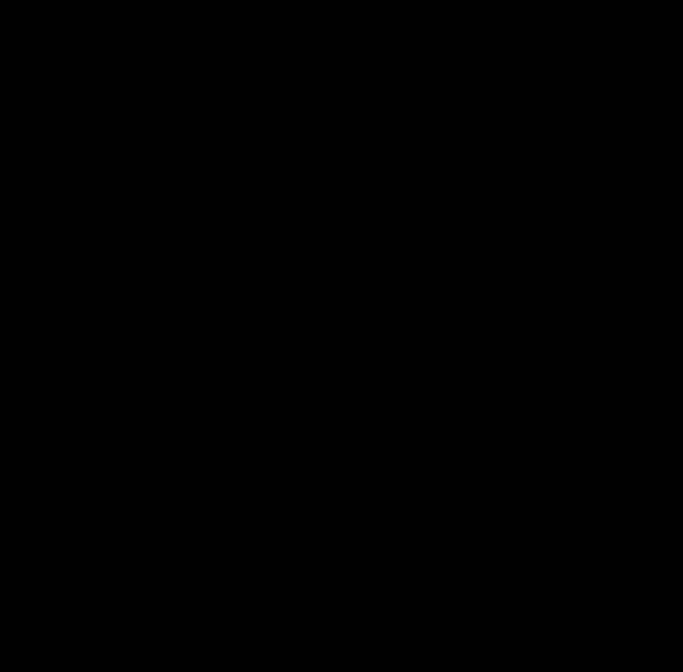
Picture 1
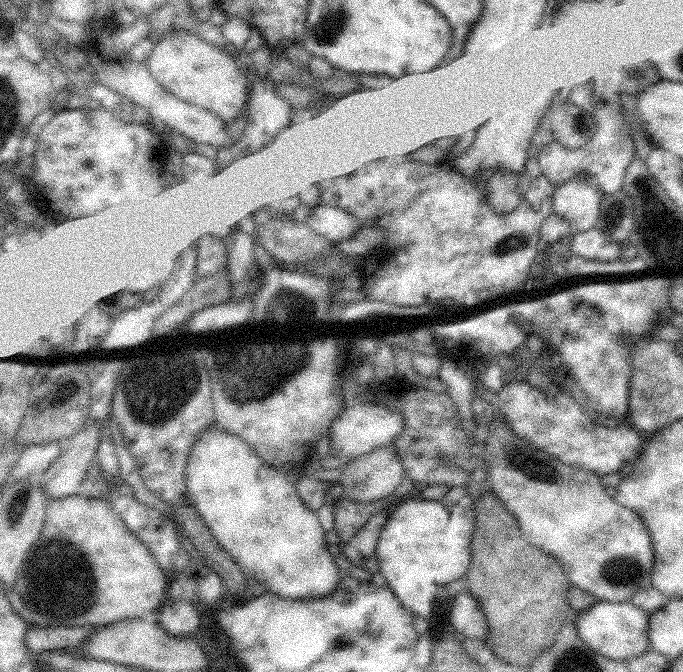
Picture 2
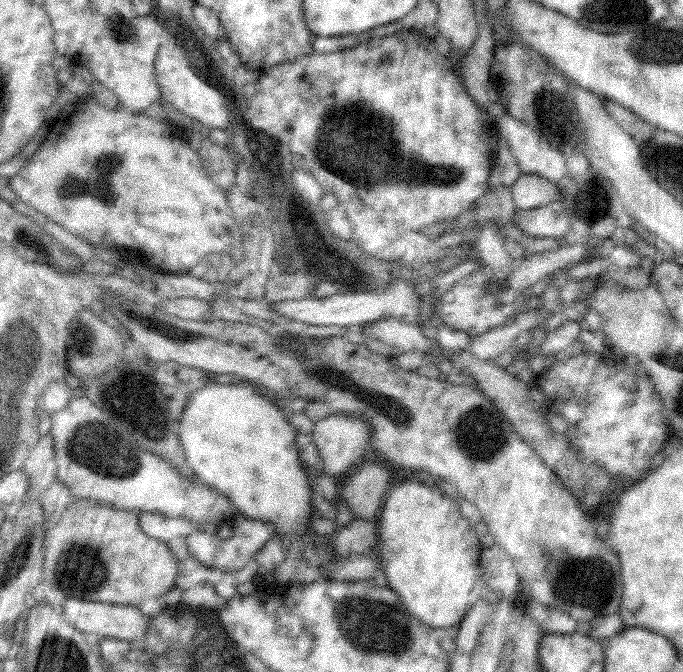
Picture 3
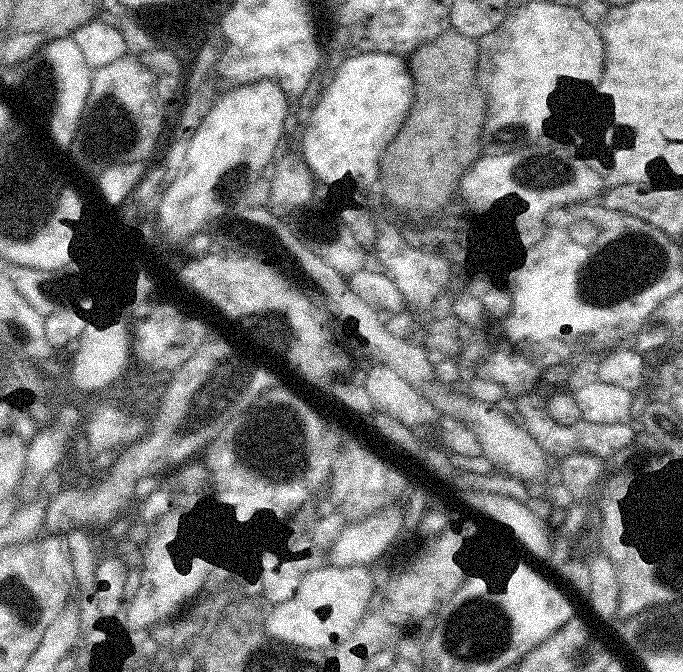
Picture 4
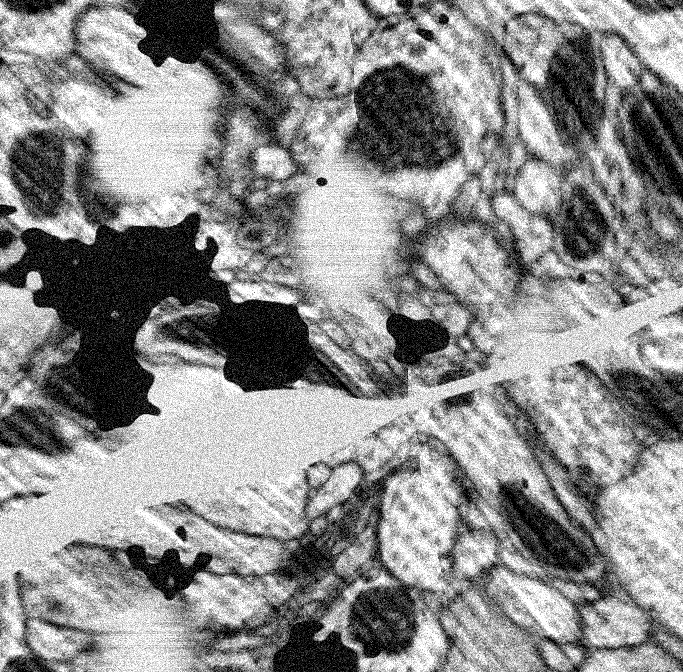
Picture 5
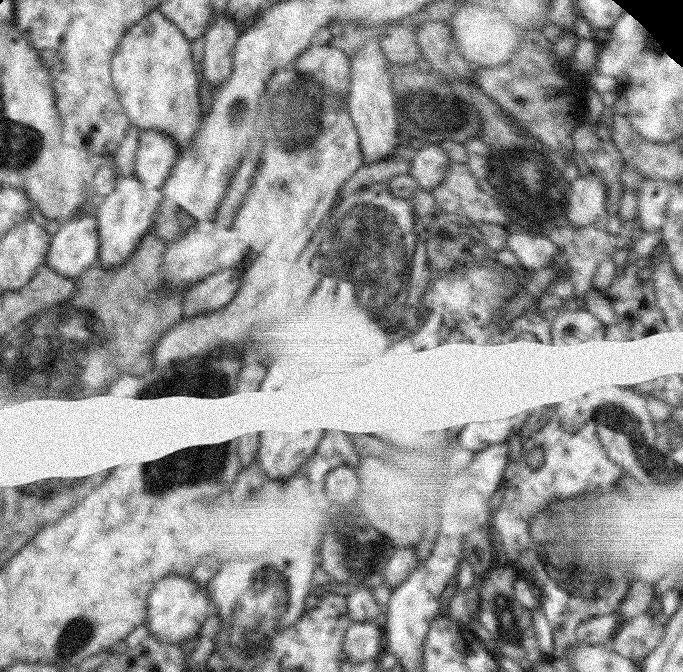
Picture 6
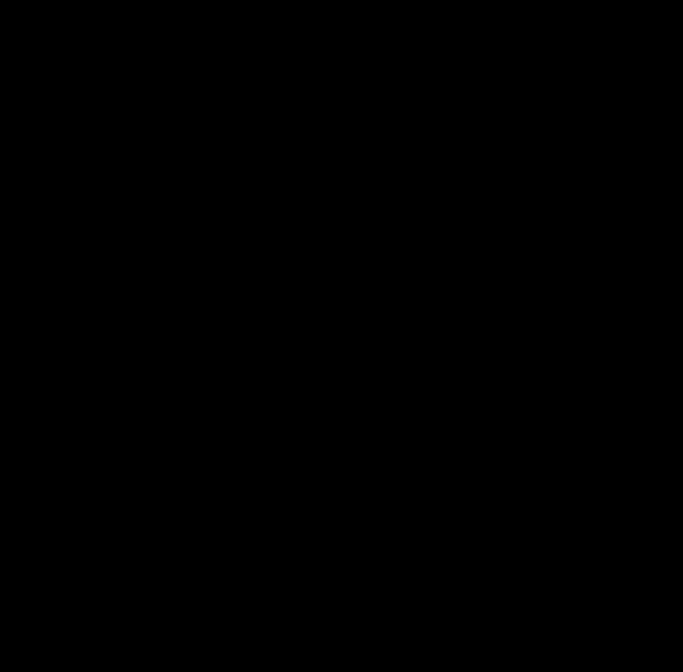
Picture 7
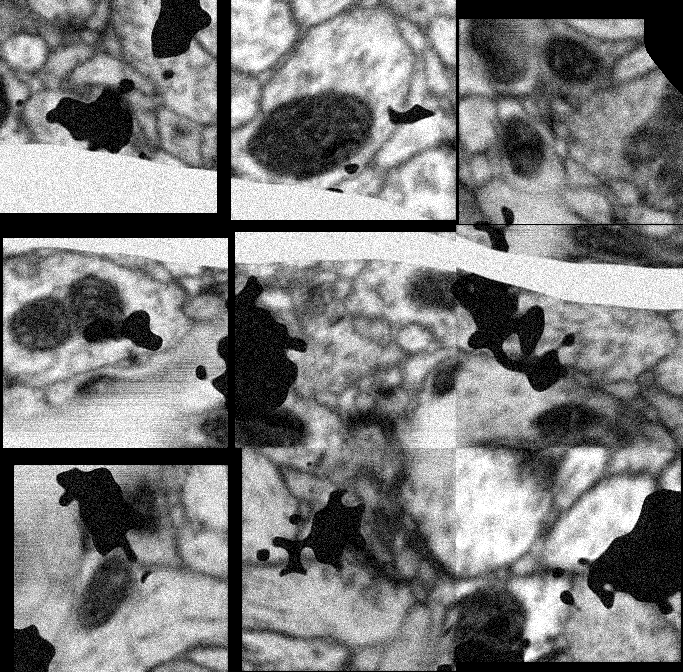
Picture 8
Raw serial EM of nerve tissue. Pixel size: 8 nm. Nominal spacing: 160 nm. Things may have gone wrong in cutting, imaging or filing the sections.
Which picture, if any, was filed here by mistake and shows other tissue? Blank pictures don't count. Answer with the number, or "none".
6

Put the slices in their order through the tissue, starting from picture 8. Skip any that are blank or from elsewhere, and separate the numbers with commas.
8, 5, 3, 2, 4

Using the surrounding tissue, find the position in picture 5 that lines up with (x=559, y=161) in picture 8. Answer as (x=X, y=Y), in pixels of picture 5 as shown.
(x=608, y=257)

